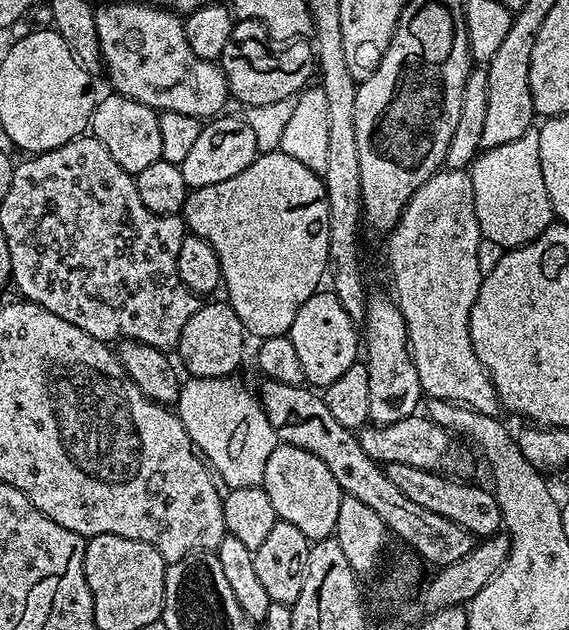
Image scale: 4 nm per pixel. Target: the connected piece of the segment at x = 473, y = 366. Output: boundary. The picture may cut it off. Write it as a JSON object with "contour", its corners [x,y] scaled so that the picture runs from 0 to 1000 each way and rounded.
{"contour":[[[805,267],[763,275],[719,314],[703,351],[680,370],[678,381],[692,475],[714,511],[740,624],[763,635],[814,643],[851,663],[877,662],[882,643],[865,595],[833,562],[826,543],[826,492],[847,443],[847,376],[828,278]]]}

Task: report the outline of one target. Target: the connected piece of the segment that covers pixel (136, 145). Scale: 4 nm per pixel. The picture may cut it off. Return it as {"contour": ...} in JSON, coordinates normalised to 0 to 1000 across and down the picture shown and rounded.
{"contour":[[[178,151],[162,175],[160,214],[169,216],[186,238],[193,238],[193,251],[200,251],[214,270],[234,276],[257,270],[257,263],[278,257],[285,244],[285,211],[278,206],[281,186],[274,173],[236,162],[236,156],[188,151]]]}

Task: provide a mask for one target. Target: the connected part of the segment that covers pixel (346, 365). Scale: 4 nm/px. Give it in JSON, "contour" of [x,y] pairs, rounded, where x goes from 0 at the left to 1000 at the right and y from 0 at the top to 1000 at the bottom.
{"contour":[[[559,460],[538,479],[531,479],[531,492],[524,492],[524,505],[517,505],[517,517],[504,530],[517,543],[517,557],[524,560],[524,570],[531,573],[536,605],[562,619],[576,616],[580,606],[589,606],[598,595],[608,594],[608,587],[615,587],[615,581],[629,571],[629,517],[615,508],[587,463],[569,462]]]}

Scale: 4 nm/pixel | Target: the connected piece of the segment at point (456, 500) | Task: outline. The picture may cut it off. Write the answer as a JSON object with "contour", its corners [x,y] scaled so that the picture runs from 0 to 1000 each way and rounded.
{"contour":[[[714,733],[684,737],[678,748],[685,765],[692,765],[692,771],[699,771],[699,778],[721,790],[721,797],[735,797],[735,803],[763,810],[763,816],[777,816],[777,822],[805,829],[805,835],[826,841],[831,851],[856,854],[880,843],[884,817],[865,778],[842,775],[837,768],[814,768],[808,762],[793,762],[793,754],[742,746]]]}

